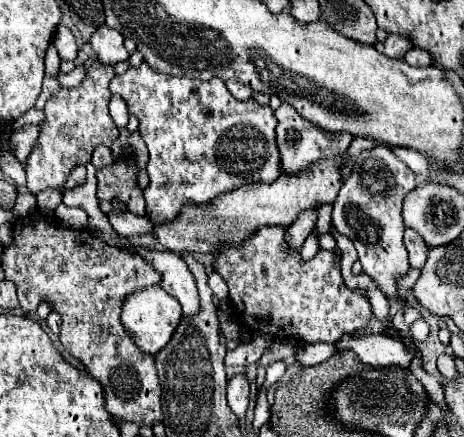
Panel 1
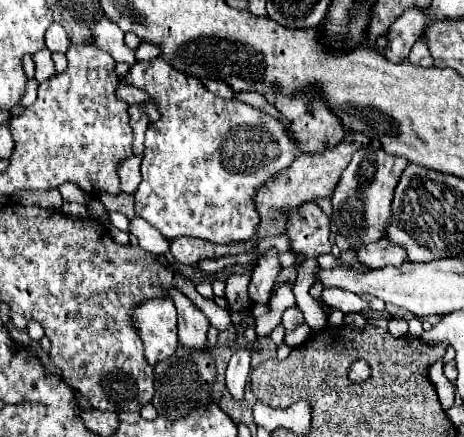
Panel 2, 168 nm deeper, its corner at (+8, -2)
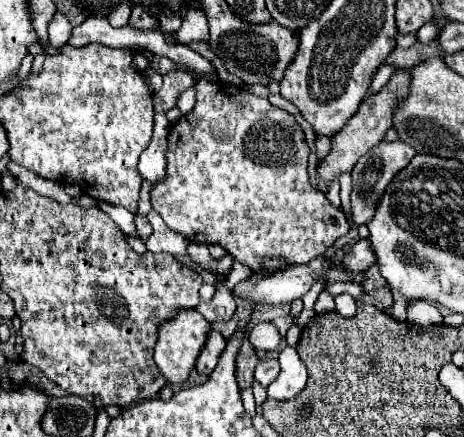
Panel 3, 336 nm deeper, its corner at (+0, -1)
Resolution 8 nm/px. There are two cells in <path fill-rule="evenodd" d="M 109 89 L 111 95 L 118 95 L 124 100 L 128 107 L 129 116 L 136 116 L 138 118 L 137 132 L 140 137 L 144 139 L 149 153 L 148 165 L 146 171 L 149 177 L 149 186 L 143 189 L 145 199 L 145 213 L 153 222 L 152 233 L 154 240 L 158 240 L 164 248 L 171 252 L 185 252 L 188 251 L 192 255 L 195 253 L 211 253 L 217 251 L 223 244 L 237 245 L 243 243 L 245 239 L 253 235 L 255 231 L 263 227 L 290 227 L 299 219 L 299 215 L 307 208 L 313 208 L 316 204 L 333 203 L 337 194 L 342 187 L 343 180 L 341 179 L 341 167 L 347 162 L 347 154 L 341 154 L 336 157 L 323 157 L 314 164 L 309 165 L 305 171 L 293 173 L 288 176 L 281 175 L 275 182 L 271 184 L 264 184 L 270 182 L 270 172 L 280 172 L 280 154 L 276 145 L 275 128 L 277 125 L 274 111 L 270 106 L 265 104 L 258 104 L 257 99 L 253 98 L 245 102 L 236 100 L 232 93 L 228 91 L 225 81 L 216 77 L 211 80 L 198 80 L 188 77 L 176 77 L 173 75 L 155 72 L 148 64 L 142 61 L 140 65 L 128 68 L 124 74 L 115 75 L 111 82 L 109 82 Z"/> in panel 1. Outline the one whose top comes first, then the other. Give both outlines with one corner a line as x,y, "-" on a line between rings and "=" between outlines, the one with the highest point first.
142,61
140,65
128,68
124,74
115,75
112,81
109,82
109,89
111,95
118,95
124,100
124,103
126,103
128,107
129,116
136,116
140,123
137,132
139,132
140,137
144,139
149,153
148,165
146,167
149,177
149,186
143,189
145,213
152,221
168,221
175,219
176,216
179,215
180,207
183,207
185,203
211,203
211,200
215,199
215,196
223,195
223,192
230,192
235,190
235,188
239,189
240,186
244,186
244,184
253,182
270,182
270,172
280,172
280,154
276,145
275,134
277,120
274,116
274,111
271,110
270,106
267,104
258,104
256,98
245,102
236,100
236,98
232,96
232,93
228,91
225,81
218,77
205,81
188,77
176,77
161,72
155,72
148,64
=
347,154
323,157
309,165
305,171
288,176
281,175
271,184
253,182
244,184
223,195
215,196
211,203
185,203
179,215
168,221
154,221
151,235
171,252
188,251
211,253
223,244
237,245
263,227
290,227
299,215
316,204
333,203
342,187
341,167
347,162

